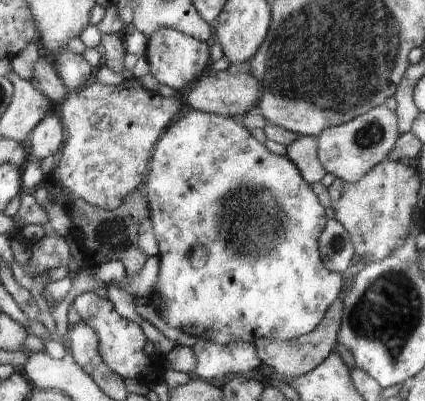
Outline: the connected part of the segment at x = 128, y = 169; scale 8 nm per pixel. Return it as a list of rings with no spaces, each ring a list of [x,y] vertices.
[[[135,78],[116,86],[88,83],[77,91],[69,91],[59,106],[65,138],[51,174],[52,180],[70,197],[114,210],[132,191],[142,189],[155,144],[169,125],[182,115],[185,106],[182,95],[163,98]]]

